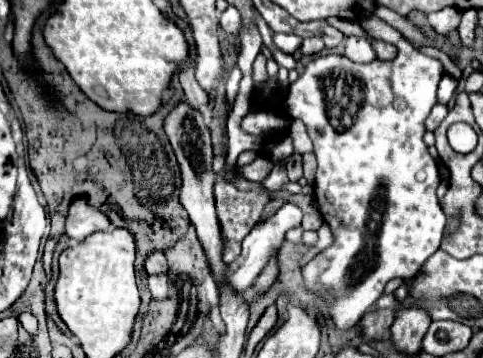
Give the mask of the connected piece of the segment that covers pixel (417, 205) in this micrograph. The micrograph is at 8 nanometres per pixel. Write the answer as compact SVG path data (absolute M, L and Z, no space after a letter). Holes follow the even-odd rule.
M401 36L401 48L393 60L375 58L373 62L357 64L343 54L315 54L299 78L289 86L285 112L303 120L315 144L319 166L313 196L323 220L335 234L335 242L305 264L303 274L307 288L329 302L329 316L341 330L347 330L361 320L383 294L383 288L391 278L409 280L415 276L441 244L445 212L435 194L441 174L423 142L425 118L437 102L435 92L441 76L443 64L415 50ZM371 220L379 224L377 230L369 230Z

